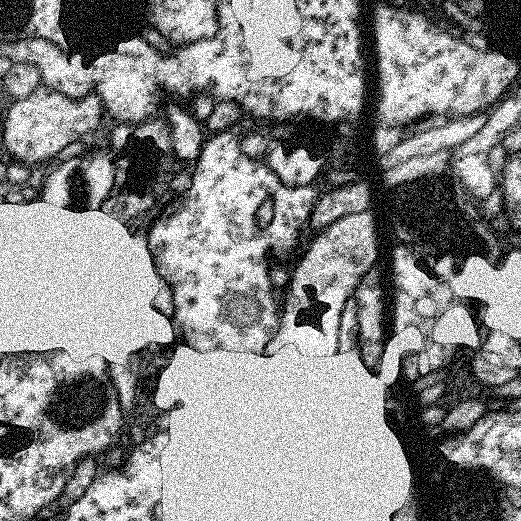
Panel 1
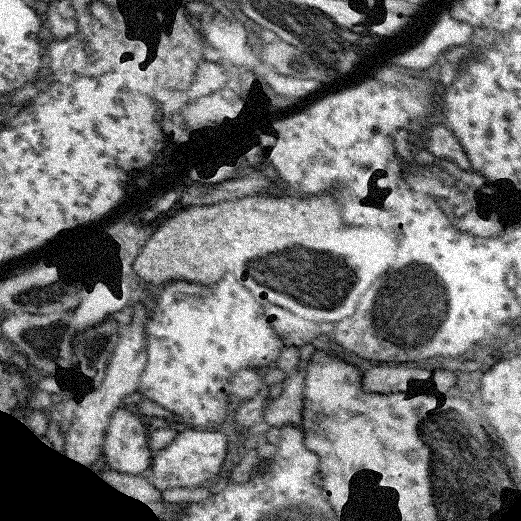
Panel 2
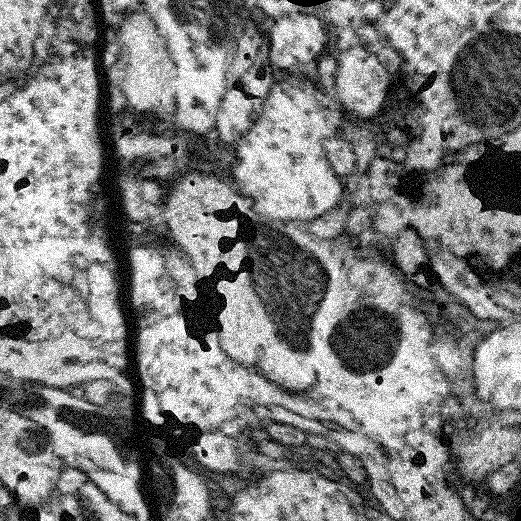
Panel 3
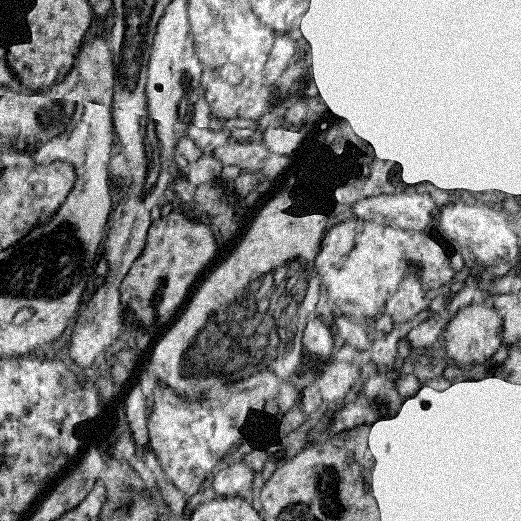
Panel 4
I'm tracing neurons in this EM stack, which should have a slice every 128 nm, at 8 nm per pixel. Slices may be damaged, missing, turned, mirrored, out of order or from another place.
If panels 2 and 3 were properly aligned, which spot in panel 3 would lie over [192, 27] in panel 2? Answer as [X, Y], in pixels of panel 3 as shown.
[30, 345]

